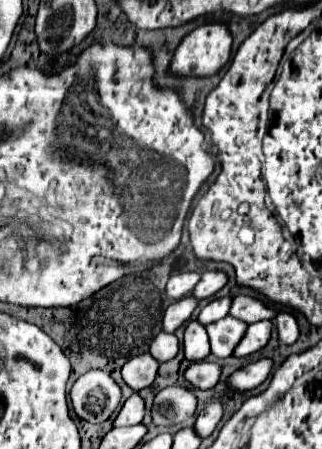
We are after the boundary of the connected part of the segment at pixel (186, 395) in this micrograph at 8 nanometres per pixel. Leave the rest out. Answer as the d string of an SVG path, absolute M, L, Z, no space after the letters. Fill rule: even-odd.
M172 385L154 397L152 419L156 425L178 425L192 417L196 411L196 397L190 389Z

